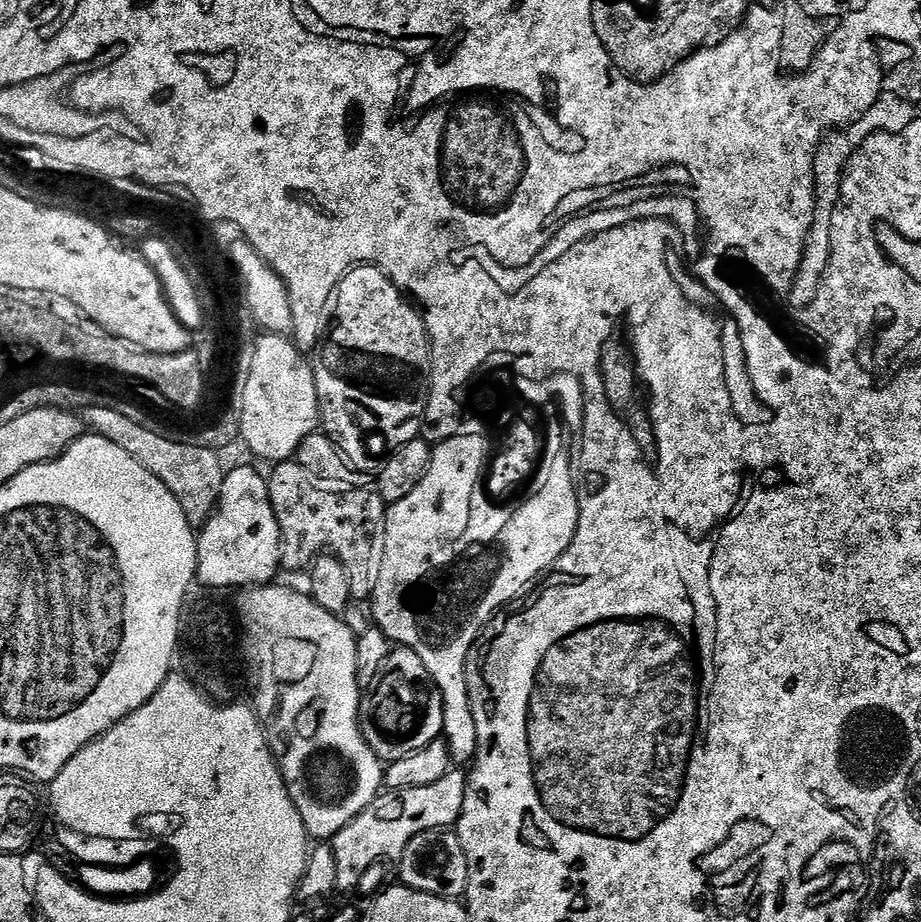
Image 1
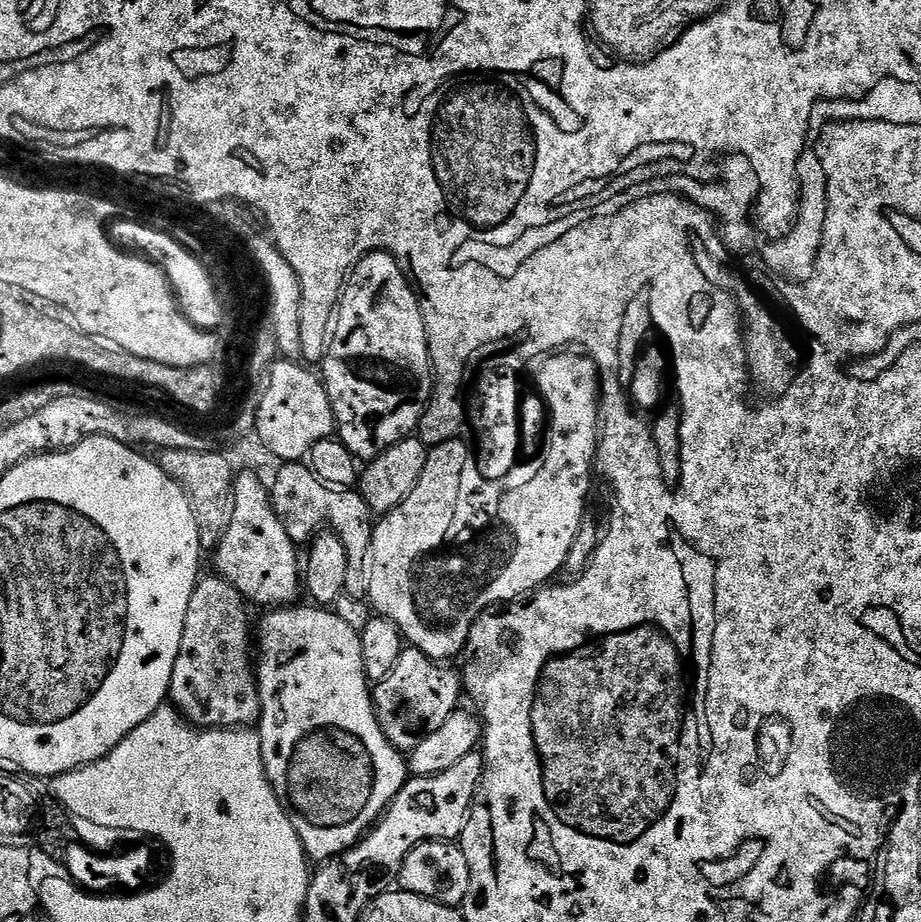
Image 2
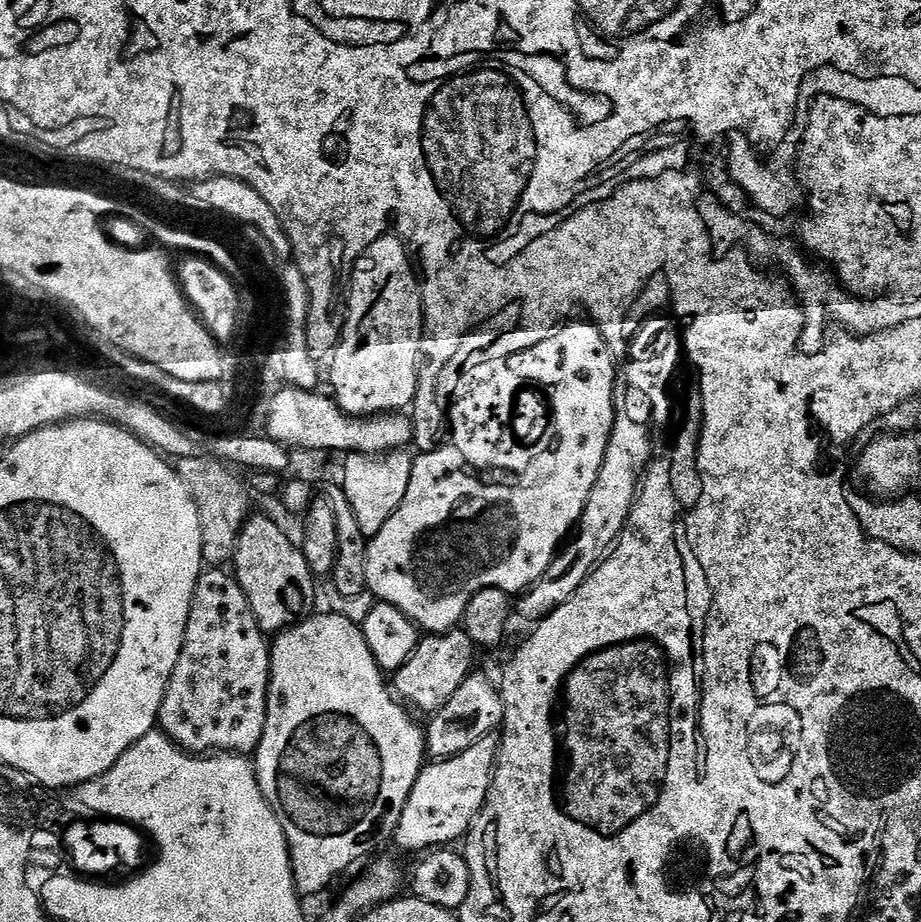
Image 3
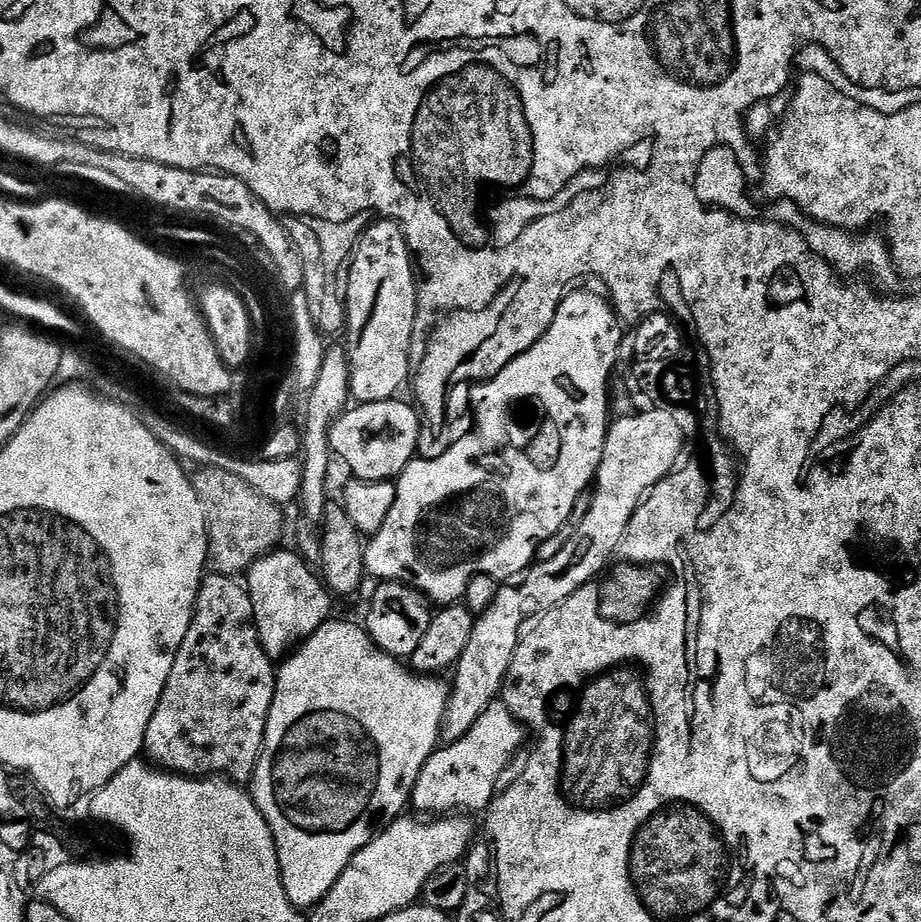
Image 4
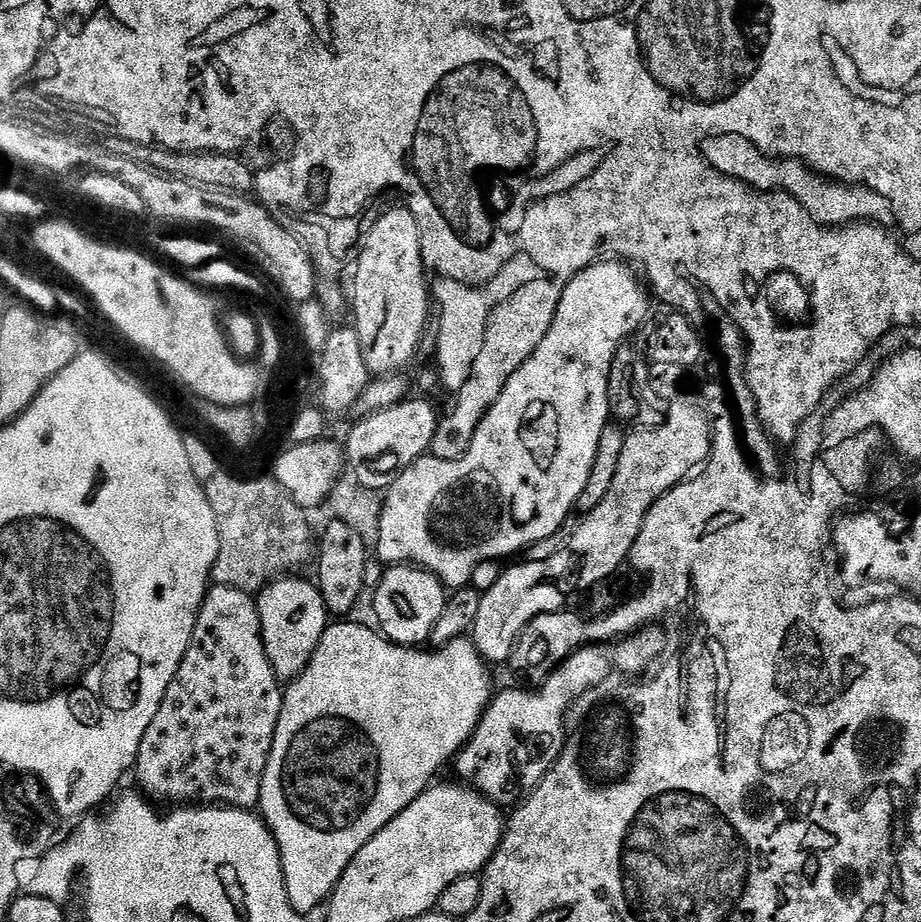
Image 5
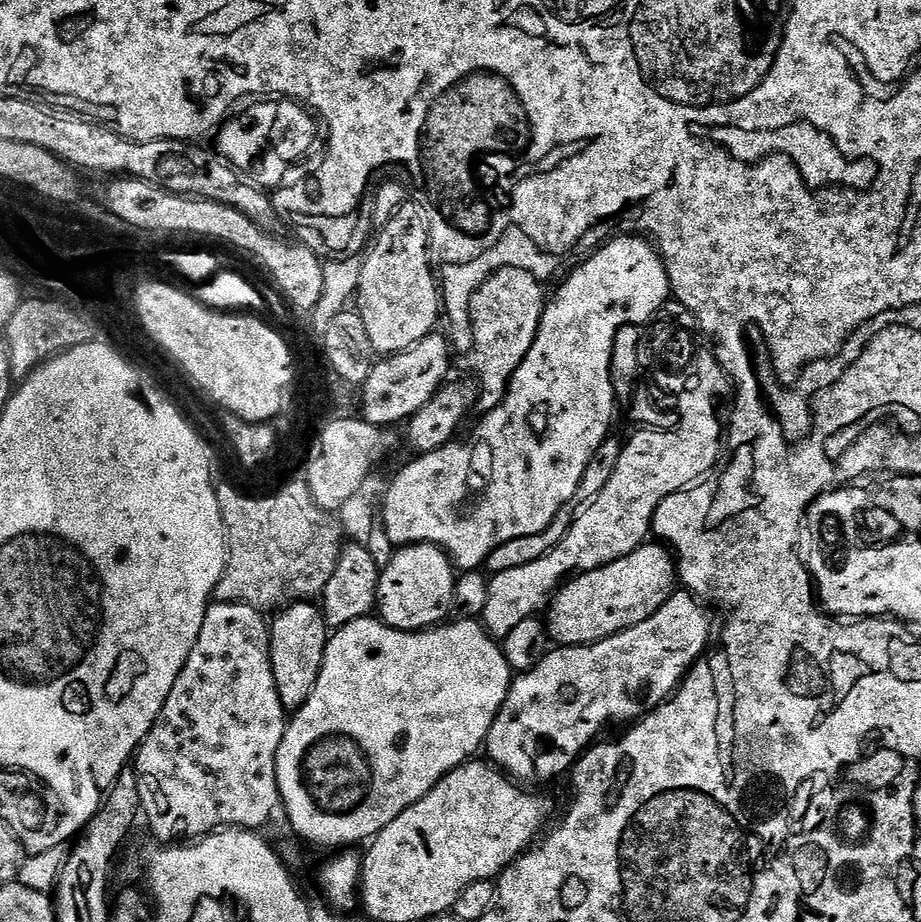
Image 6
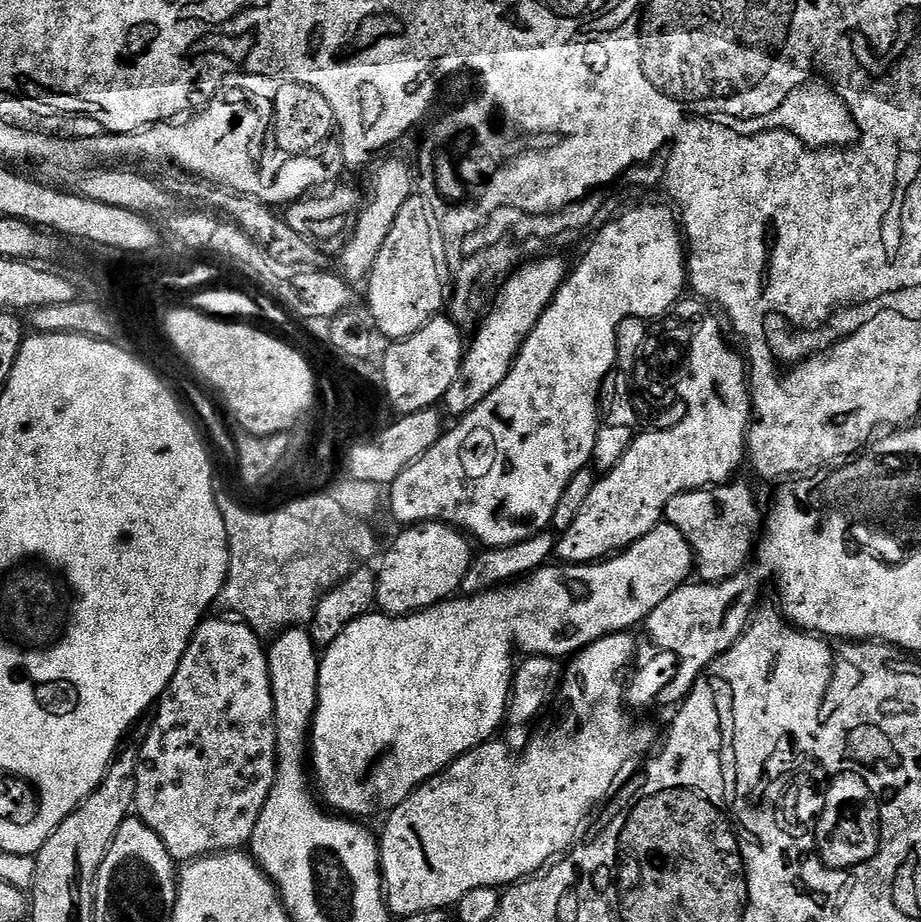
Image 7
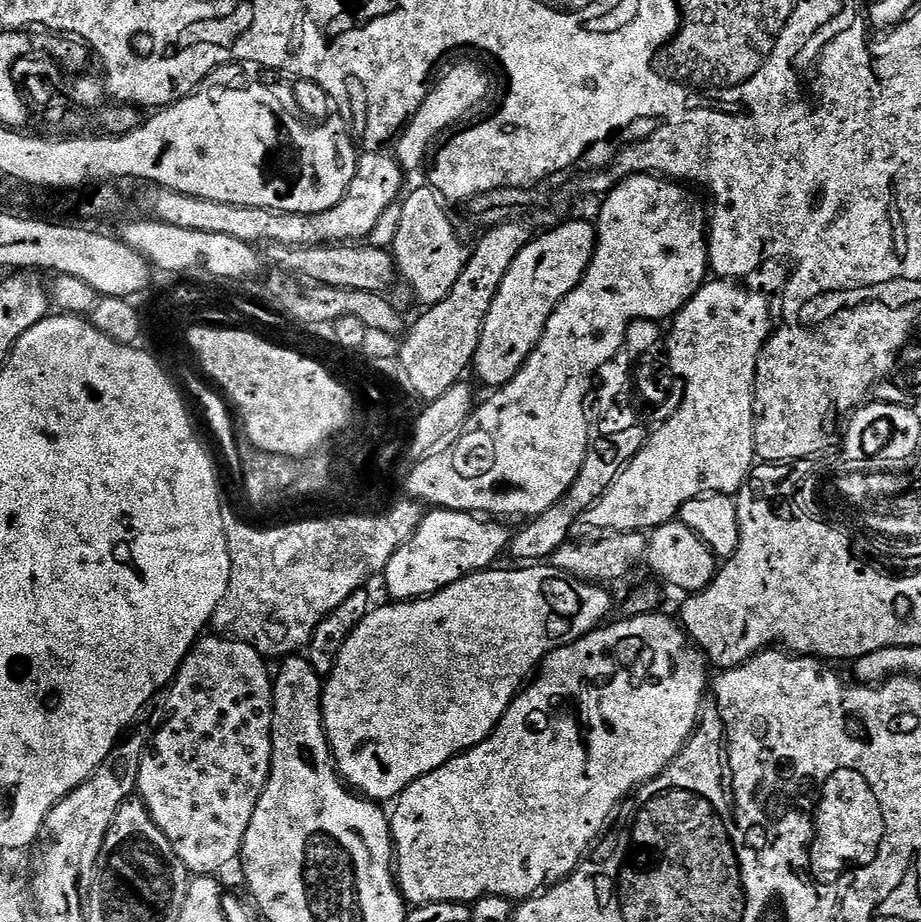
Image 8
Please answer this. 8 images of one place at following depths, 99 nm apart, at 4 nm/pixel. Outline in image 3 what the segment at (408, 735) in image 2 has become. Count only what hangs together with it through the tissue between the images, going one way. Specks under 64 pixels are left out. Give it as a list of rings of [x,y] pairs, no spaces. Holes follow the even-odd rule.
[[[457,626],[451,632],[425,635],[410,659],[391,677],[391,687],[395,695],[417,713],[420,711],[434,714],[439,708],[444,708],[446,702],[454,698],[454,690],[458,690],[458,686],[462,686],[462,682],[473,675],[472,659],[476,652],[477,645],[473,644],[463,627]]]

